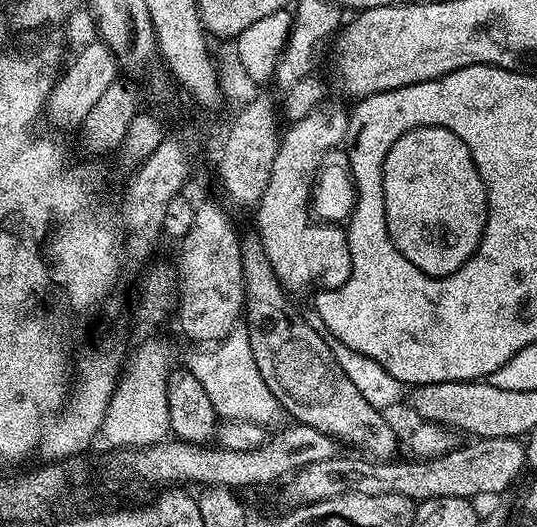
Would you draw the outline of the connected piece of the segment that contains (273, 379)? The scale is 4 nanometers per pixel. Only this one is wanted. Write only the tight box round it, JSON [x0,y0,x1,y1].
[241,232,397,460]

